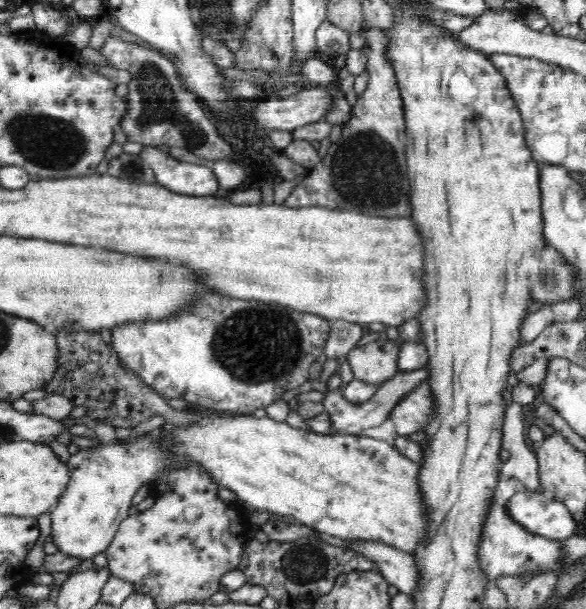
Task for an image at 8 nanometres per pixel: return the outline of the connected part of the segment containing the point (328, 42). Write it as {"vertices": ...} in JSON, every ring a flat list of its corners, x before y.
{"vertices":[[326,20,316,32,317,50,333,63,350,50,350,36,342,28]]}

